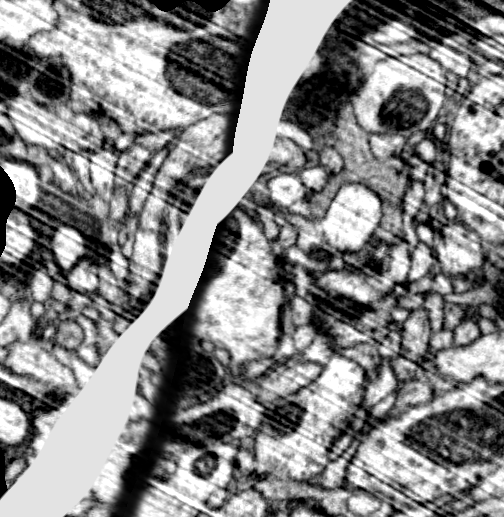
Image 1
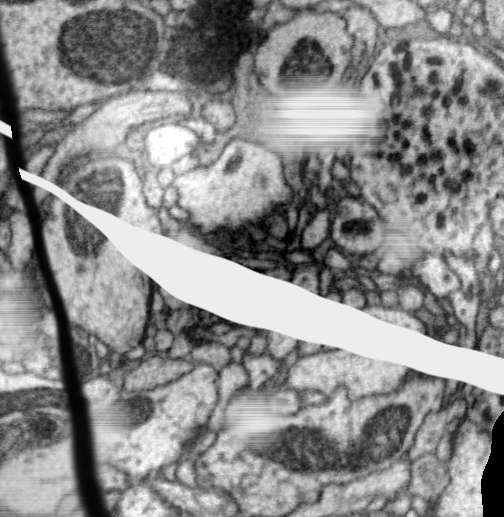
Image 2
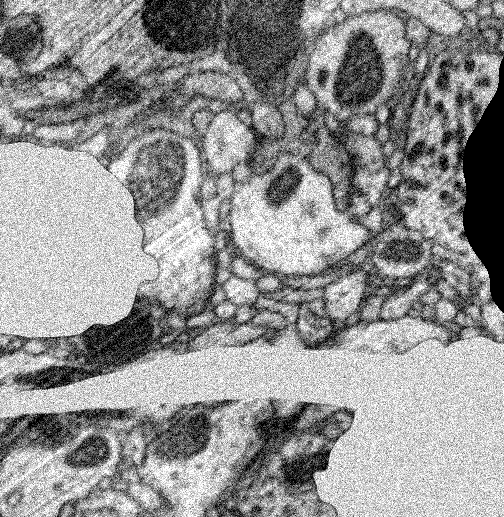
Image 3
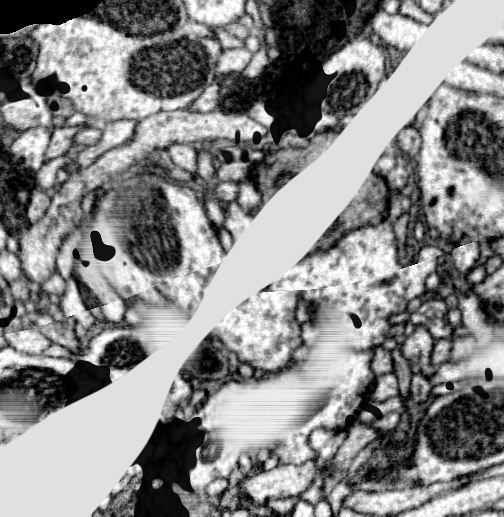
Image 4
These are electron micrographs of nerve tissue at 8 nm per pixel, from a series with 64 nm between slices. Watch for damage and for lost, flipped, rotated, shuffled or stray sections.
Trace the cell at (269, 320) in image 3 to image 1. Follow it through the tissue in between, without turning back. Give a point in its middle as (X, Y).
(367, 355)

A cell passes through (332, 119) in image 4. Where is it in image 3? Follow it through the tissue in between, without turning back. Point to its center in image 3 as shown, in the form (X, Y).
(368, 126)

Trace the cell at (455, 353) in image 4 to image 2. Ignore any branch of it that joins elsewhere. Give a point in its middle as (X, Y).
(355, 299)

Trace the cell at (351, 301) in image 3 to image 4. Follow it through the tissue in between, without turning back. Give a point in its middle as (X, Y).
(417, 347)

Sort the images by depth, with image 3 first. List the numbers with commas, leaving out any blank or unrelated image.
3, 2, 1, 4

